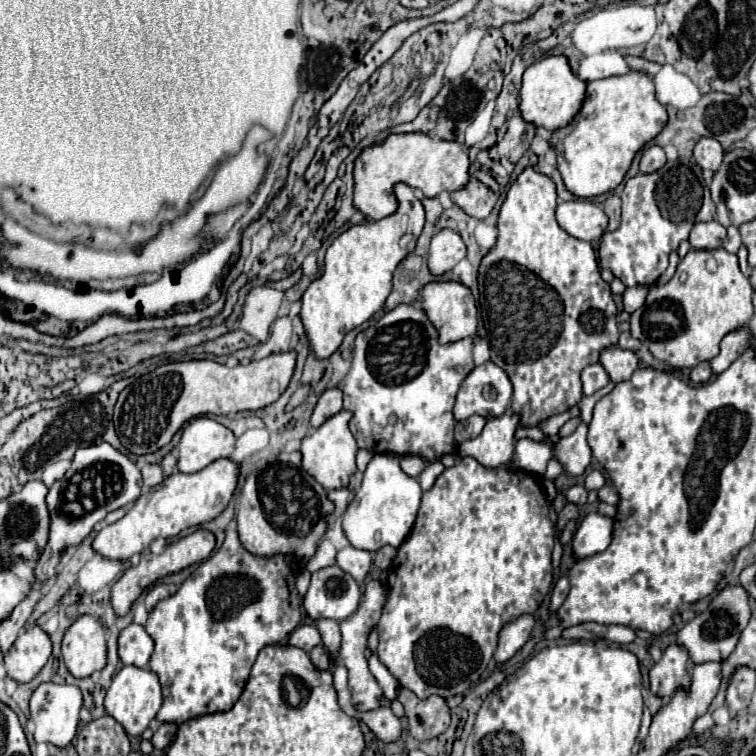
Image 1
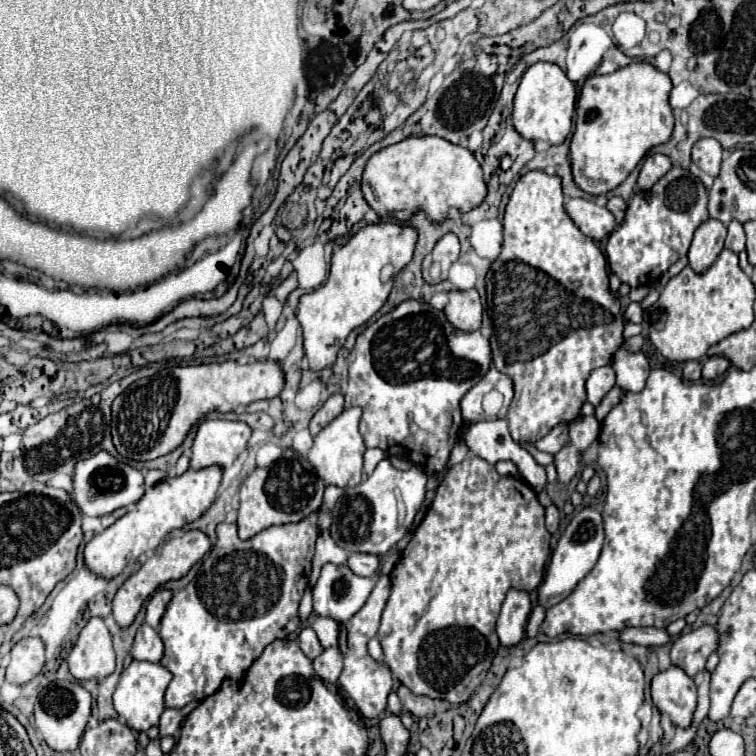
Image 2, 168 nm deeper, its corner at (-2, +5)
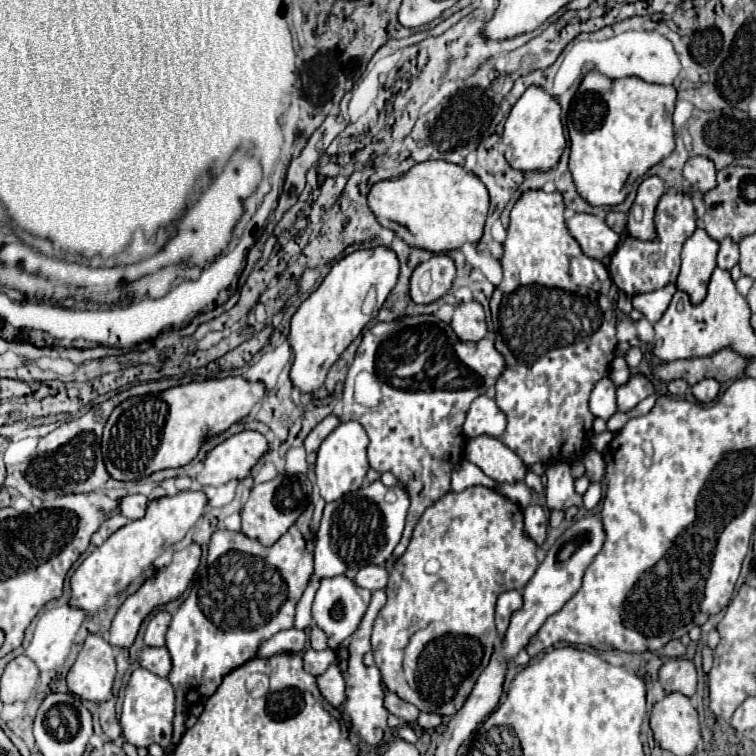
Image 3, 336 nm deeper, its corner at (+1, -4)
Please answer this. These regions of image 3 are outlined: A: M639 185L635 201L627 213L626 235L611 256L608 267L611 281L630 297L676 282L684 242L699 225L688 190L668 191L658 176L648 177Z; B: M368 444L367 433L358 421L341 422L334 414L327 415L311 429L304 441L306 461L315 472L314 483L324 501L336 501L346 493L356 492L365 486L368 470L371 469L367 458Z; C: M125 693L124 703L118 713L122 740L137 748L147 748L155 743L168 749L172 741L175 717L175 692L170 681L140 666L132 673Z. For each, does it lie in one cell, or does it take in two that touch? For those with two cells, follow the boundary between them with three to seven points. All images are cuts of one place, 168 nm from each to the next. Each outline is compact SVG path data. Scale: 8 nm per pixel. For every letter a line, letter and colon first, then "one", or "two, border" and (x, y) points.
A: two, border (667, 190), (660, 197), (654, 211), (654, 226), (657, 239), (639, 240), (626, 235)
B: two, border (341, 422), (320, 443), (314, 461), (314, 470)
C: one

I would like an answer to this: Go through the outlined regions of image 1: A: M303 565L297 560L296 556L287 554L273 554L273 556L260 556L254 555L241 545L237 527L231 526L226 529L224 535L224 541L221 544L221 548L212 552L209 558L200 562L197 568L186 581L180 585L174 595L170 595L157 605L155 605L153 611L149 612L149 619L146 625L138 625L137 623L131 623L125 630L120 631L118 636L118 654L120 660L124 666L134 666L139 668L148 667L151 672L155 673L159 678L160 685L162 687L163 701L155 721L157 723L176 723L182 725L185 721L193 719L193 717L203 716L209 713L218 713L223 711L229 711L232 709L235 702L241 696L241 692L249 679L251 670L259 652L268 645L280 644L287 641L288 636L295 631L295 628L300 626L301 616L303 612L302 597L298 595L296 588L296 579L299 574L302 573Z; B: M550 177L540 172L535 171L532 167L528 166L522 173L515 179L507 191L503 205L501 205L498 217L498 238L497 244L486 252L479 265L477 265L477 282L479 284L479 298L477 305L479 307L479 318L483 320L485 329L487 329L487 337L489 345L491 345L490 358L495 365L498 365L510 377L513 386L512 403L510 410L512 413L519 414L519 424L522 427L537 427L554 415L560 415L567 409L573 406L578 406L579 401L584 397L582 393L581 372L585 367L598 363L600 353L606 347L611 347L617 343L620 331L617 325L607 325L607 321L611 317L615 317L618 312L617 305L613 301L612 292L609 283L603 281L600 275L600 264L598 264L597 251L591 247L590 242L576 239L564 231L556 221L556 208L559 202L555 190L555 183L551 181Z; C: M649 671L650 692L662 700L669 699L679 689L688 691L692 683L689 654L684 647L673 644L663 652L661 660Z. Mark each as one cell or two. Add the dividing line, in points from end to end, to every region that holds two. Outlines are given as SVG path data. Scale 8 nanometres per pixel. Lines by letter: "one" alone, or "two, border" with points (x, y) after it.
A: two, border (144, 626), (146, 633), (153, 642), (153, 650), (147, 666)
B: one
C: one

